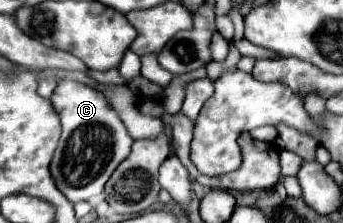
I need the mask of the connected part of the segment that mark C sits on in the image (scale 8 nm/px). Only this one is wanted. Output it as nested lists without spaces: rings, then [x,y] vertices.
[[[60,80],[50,100],[62,122],[62,136],[50,164],[52,178],[70,202],[92,200],[104,192],[104,184],[130,154],[134,140],[128,136],[126,126],[108,98],[98,90],[80,82]]]

